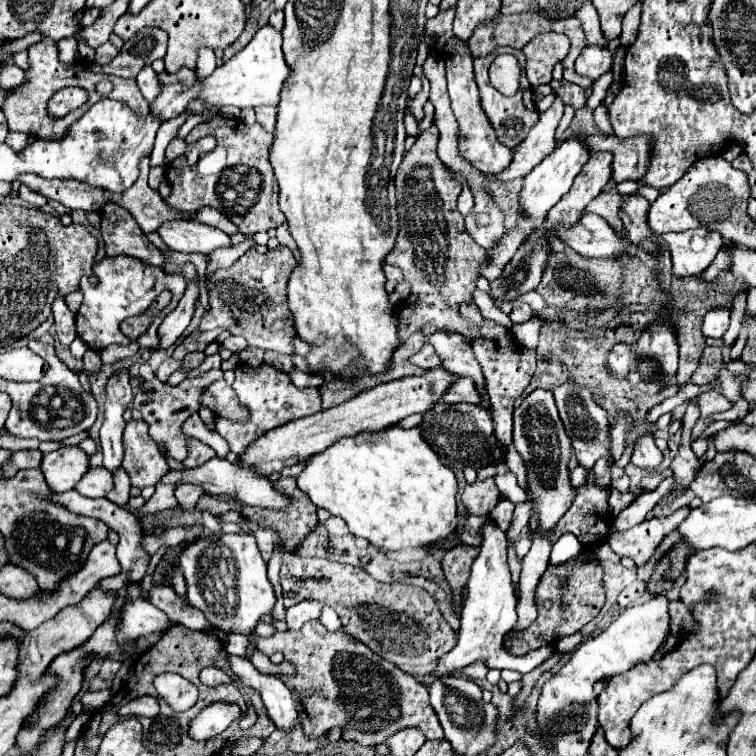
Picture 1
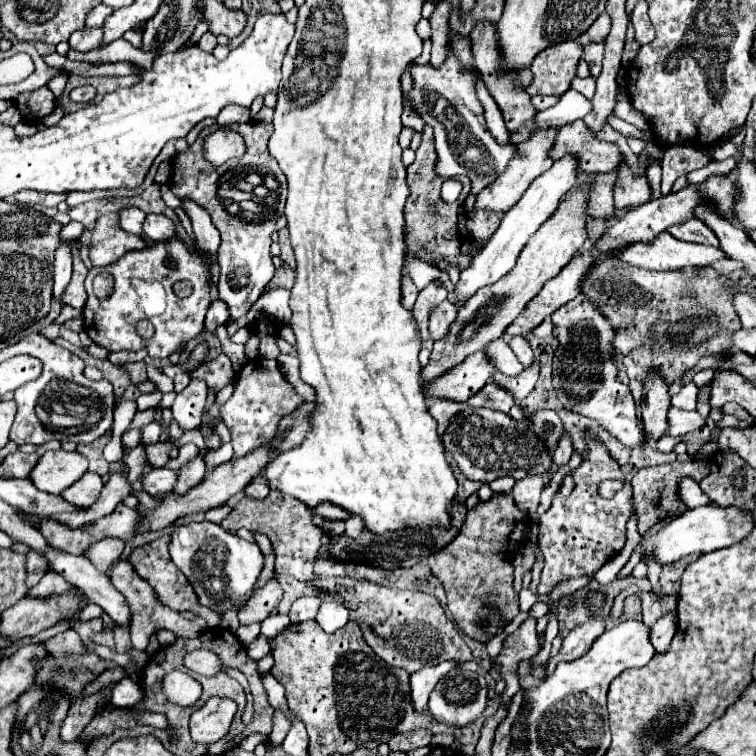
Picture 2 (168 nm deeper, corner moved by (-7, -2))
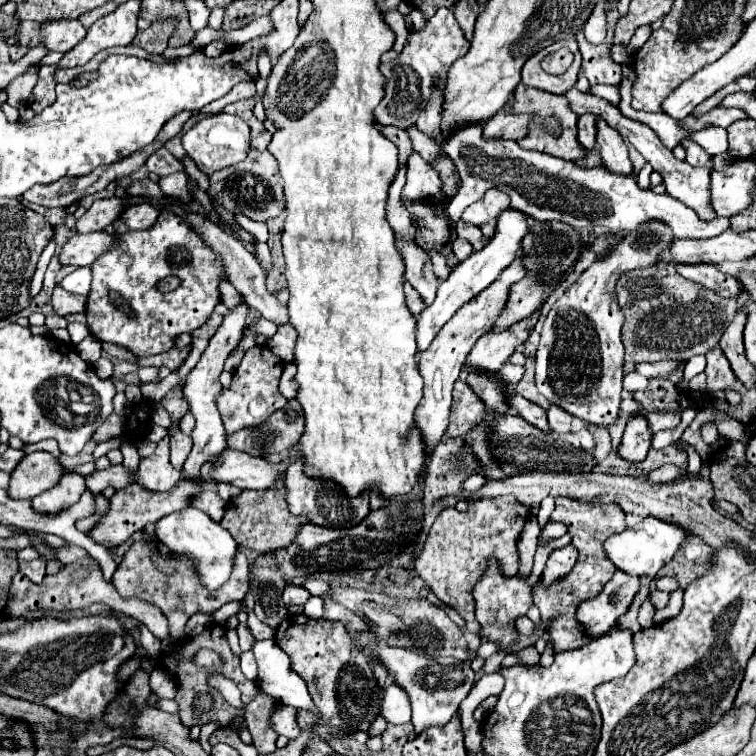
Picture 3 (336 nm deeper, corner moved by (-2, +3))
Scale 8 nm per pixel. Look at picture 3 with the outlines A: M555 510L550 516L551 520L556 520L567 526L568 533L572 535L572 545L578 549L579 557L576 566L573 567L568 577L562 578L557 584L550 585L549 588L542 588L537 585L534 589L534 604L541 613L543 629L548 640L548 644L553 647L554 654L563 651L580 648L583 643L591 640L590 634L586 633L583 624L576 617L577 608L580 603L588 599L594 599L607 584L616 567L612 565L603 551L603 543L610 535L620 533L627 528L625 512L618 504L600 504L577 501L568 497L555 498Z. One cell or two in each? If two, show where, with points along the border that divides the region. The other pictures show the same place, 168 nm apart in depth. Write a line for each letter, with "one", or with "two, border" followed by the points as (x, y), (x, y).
A: one

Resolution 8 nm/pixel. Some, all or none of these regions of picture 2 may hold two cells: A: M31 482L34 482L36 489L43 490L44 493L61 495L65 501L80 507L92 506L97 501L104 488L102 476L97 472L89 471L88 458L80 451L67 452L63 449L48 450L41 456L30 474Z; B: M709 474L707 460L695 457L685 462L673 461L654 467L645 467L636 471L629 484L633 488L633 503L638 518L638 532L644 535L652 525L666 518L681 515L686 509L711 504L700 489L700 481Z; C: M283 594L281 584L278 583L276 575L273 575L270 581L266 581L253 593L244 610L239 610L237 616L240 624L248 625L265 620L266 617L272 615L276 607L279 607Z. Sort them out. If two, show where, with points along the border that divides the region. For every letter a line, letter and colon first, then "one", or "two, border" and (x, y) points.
A: two, border (88, 471), (74, 483), (60, 494)
B: two, border (699, 482), (688, 476), (682, 477), (677, 482), (677, 499), (686, 508)
C: one

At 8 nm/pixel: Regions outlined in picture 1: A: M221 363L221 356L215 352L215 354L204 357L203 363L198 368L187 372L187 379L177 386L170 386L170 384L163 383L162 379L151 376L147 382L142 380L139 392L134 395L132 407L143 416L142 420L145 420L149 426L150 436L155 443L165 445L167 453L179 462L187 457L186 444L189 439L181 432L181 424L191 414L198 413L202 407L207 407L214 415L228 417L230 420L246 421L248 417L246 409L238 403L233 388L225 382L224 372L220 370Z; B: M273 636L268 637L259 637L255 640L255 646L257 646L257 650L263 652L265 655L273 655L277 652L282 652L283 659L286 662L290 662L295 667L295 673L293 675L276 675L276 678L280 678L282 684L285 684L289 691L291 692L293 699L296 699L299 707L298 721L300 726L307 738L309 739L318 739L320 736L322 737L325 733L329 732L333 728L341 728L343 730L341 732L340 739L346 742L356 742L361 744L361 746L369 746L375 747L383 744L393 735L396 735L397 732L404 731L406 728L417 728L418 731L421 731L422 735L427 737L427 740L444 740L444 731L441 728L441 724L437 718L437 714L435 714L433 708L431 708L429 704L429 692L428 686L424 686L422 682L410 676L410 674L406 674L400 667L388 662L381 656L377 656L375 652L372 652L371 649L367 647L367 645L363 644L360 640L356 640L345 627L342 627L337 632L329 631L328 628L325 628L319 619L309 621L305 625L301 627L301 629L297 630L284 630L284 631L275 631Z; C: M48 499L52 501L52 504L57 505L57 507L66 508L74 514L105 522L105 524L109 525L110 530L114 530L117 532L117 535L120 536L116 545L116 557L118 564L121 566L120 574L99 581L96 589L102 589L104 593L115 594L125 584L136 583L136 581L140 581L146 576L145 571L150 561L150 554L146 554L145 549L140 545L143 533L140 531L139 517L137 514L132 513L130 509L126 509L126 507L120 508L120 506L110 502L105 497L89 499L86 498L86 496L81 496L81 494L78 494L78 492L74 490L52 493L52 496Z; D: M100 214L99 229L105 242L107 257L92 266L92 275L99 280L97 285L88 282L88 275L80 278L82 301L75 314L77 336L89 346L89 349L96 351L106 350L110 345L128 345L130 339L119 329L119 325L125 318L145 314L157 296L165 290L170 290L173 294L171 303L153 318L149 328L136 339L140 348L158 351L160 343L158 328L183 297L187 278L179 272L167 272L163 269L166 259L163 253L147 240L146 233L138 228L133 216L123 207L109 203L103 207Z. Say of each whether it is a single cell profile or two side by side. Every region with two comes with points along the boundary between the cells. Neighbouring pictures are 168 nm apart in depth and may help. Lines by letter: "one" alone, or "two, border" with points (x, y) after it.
A: two, border (219, 369), (208, 369), (187, 379)
B: one
C: one
D: two, border (107, 257), (119, 254), (130, 255), (162, 267)

